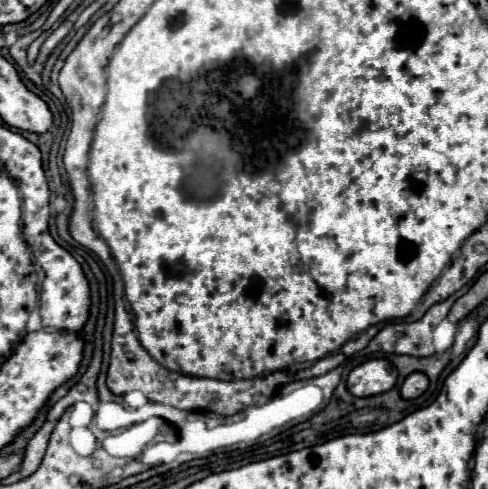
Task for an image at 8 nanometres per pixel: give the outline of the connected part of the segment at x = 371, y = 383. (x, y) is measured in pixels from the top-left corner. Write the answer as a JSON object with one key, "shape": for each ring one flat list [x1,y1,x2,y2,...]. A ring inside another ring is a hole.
{"shape":[[369,359,347,377,347,389,355,397,371,397,389,391,397,381,397,369,387,359]]}

